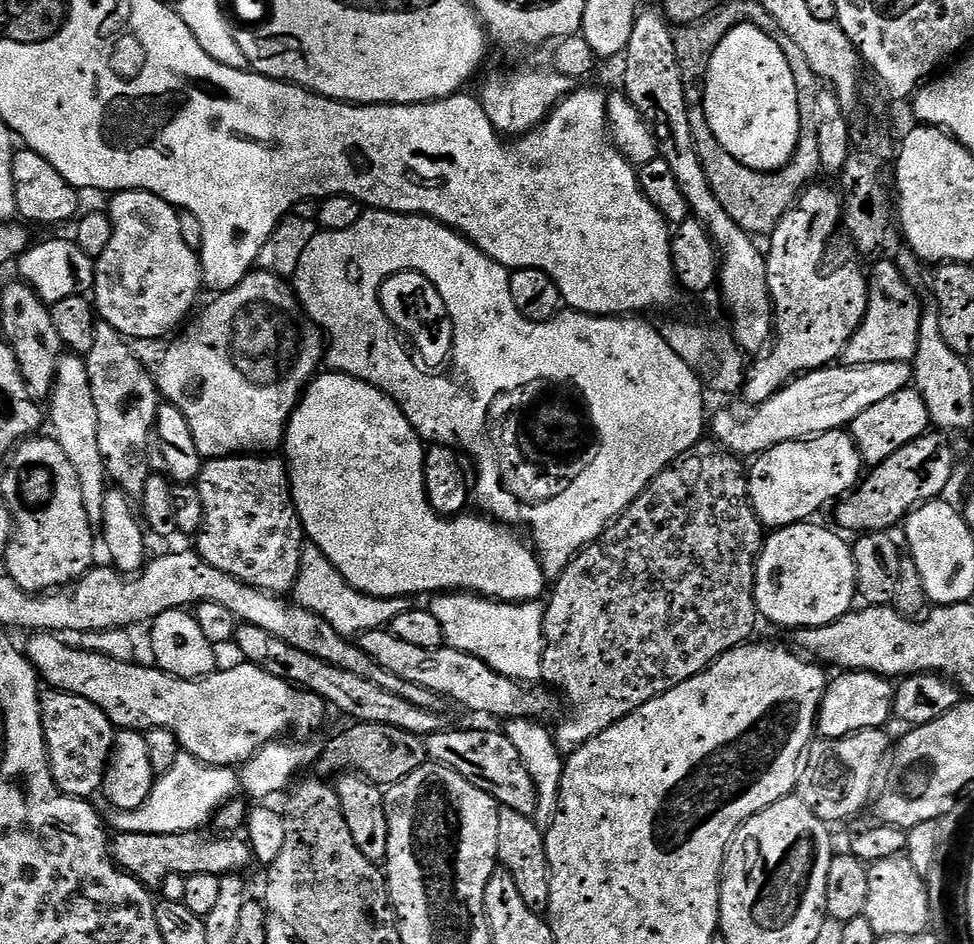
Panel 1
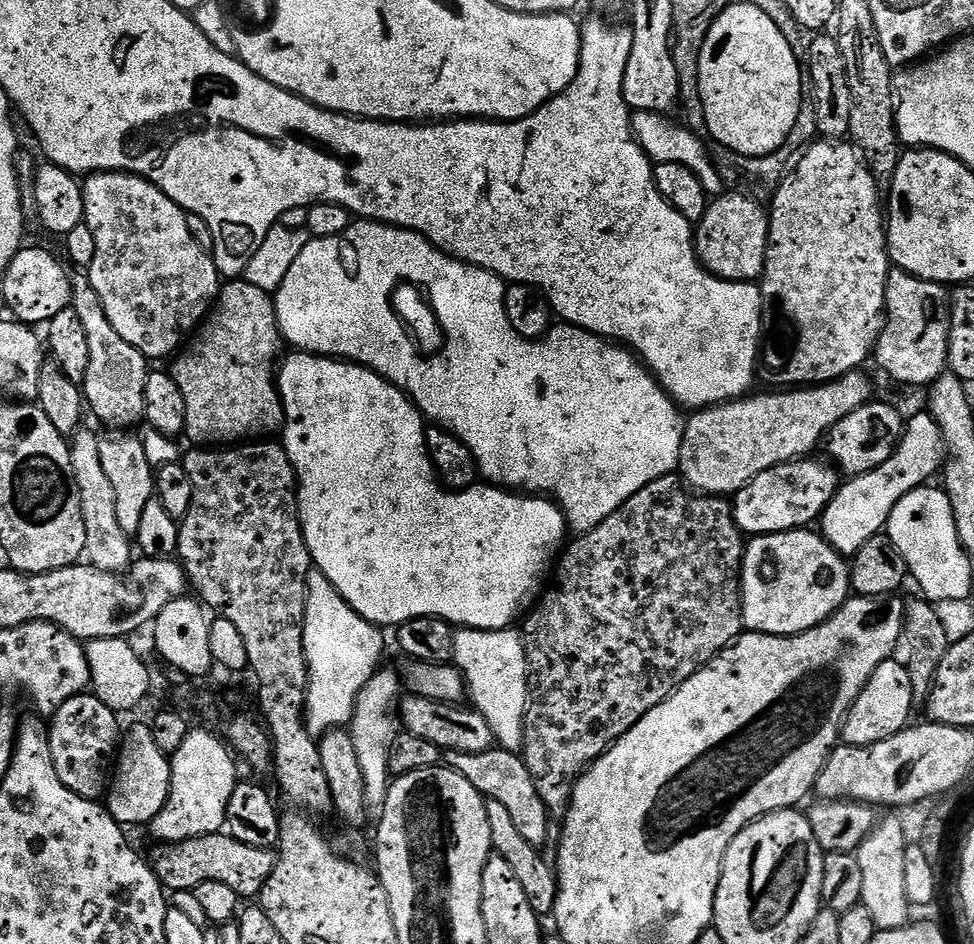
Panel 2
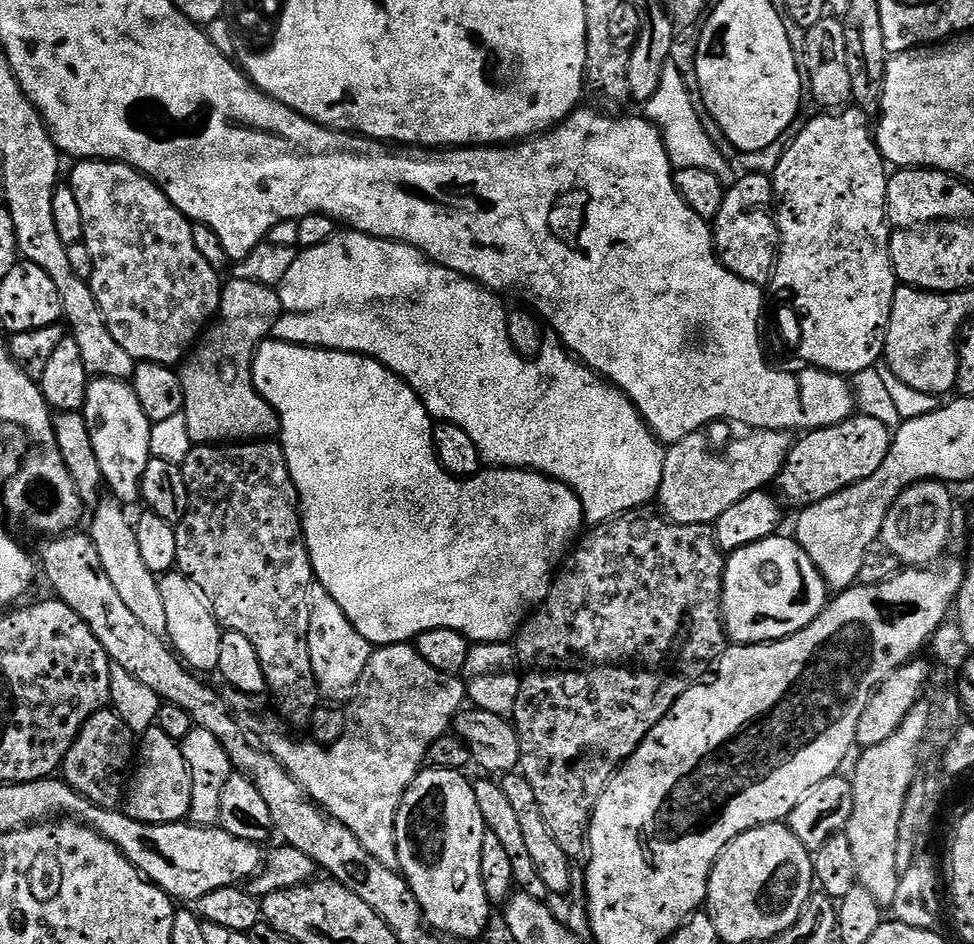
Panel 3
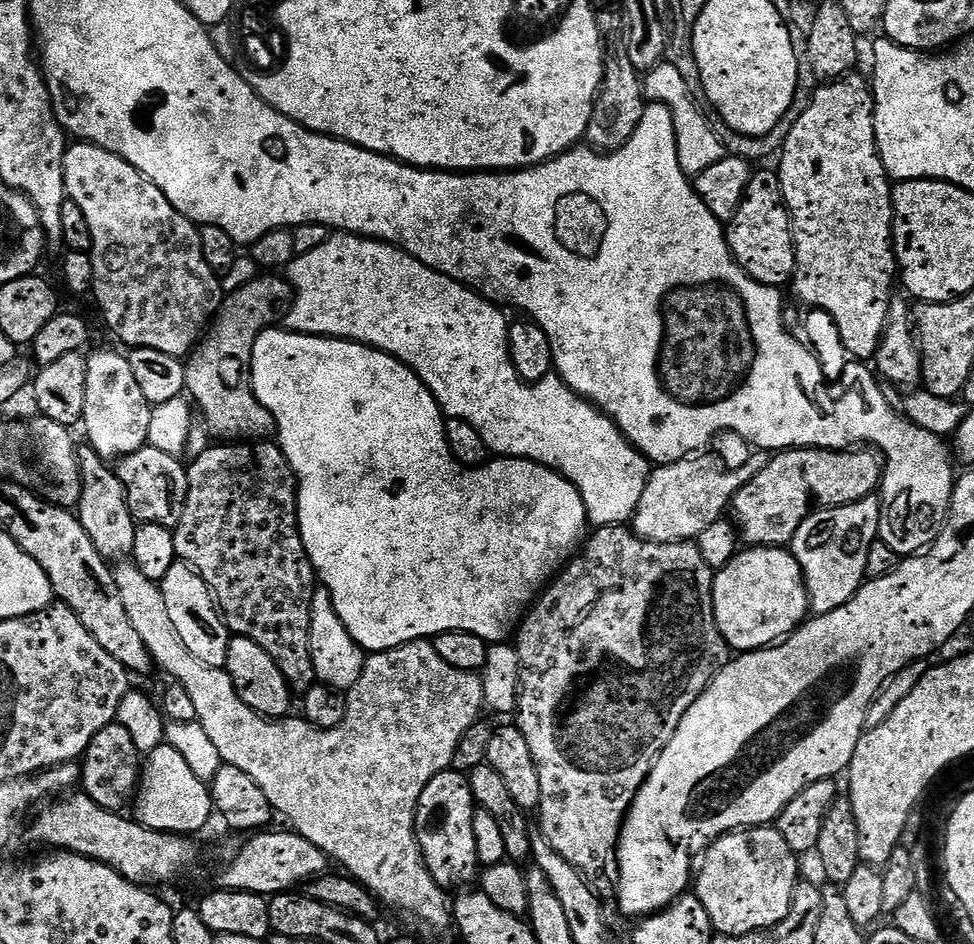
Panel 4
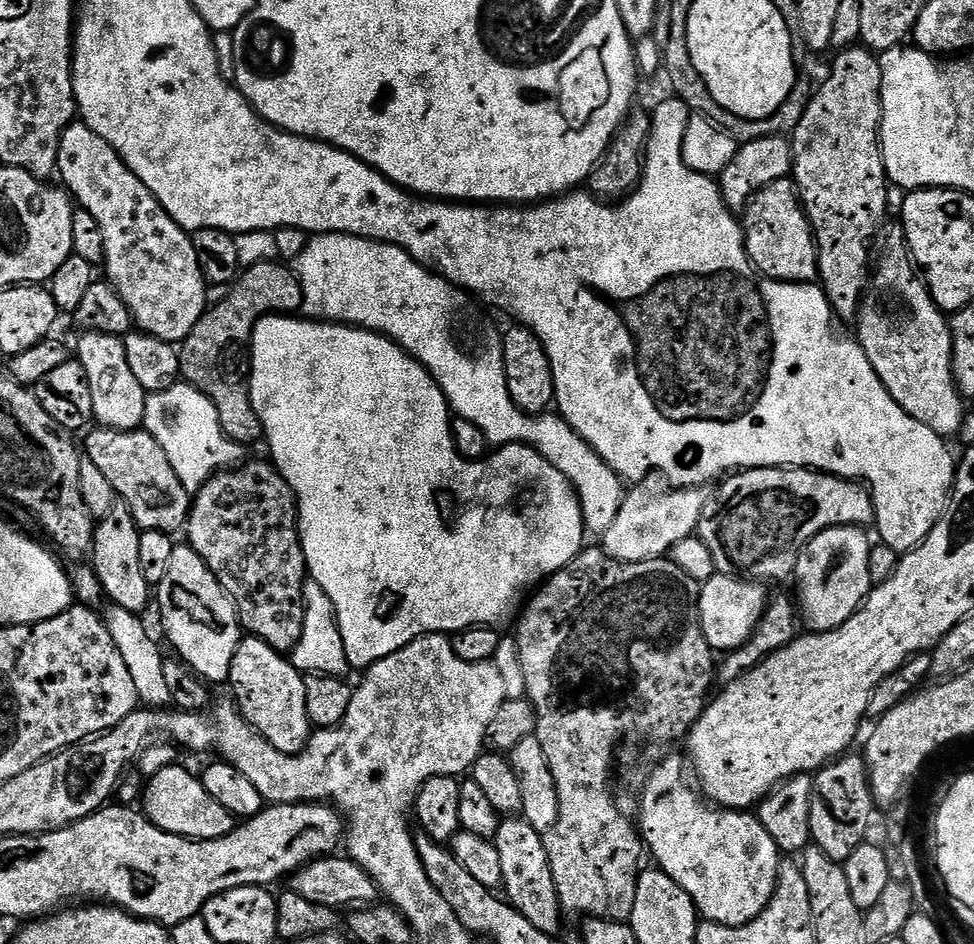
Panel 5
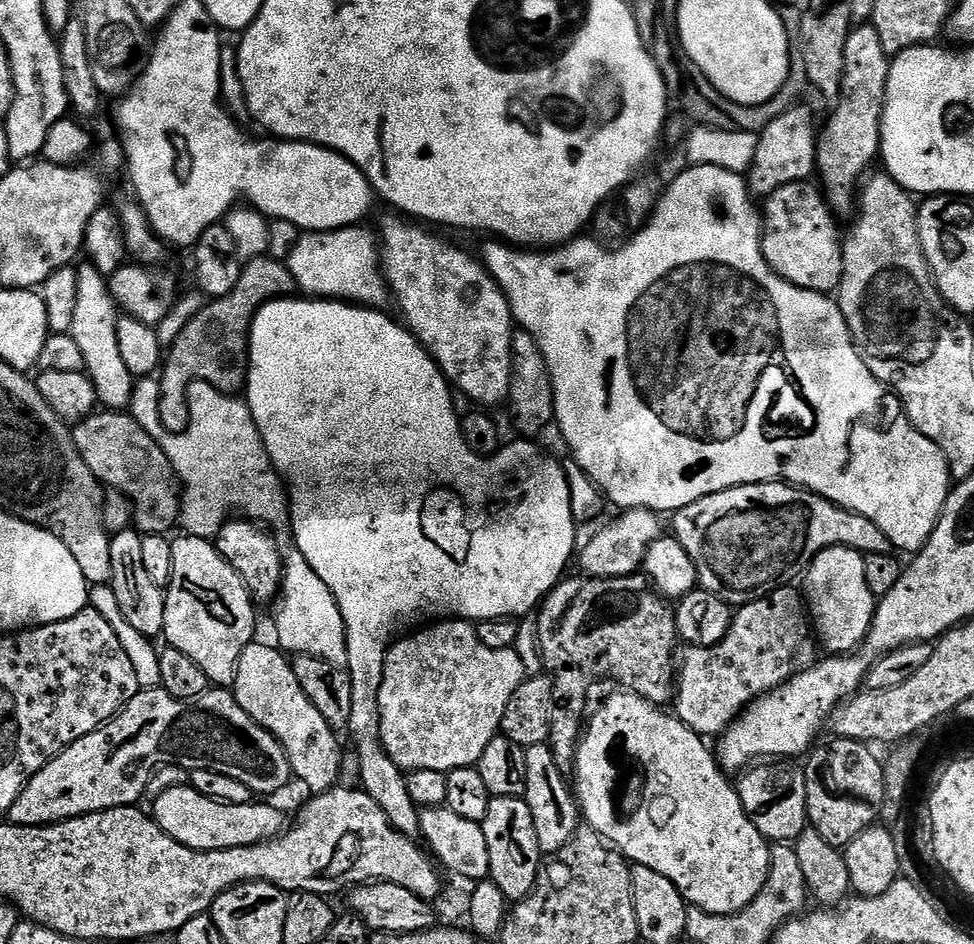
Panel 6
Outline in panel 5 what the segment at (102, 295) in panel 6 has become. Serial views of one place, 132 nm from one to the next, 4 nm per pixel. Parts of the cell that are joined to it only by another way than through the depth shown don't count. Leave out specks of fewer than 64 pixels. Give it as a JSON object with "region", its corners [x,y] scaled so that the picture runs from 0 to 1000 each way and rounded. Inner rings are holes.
{"region":[[[87,352],[81,357],[76,373],[88,392],[92,405],[92,422],[97,425],[95,446],[102,452],[116,453],[122,458],[139,458],[147,450],[152,419],[146,405],[138,400],[133,383],[129,383],[129,367],[122,356],[104,352]]]}

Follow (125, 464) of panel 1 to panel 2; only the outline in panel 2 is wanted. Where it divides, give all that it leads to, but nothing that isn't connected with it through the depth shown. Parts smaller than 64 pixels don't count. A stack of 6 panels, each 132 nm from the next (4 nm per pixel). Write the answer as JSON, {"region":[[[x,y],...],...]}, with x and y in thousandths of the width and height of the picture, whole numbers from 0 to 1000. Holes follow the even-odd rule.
{"region":[[[89,291],[74,292],[74,326],[80,337],[84,337],[88,363],[92,367],[92,392],[88,392],[84,414],[93,440],[95,436],[109,452],[115,453],[111,456],[139,454],[136,452],[149,444],[150,400],[154,393],[152,378],[138,371],[138,367],[113,345],[113,337],[109,337],[109,328],[105,328],[105,320],[101,311],[97,311],[97,303],[92,303]]]}

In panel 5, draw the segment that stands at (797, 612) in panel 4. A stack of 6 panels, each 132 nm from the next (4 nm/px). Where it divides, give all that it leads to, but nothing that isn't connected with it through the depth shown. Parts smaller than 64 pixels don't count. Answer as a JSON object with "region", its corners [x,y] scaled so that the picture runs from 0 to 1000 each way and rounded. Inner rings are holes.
{"region":[[[734,609],[719,620],[719,662],[725,680],[739,693],[753,691],[774,672],[782,650],[789,646],[790,628],[784,628],[783,618],[749,610]]]}

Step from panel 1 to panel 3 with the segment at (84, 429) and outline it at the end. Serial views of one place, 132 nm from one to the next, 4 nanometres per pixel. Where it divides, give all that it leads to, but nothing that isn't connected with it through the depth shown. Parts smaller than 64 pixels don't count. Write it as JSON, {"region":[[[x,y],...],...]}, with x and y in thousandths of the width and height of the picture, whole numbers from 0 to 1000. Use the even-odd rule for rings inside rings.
{"region":[[[107,528],[104,529],[102,534],[98,535],[95,542],[99,543],[94,547],[92,567],[97,578],[101,578],[101,587],[105,590],[105,601],[109,603],[113,617],[117,617],[117,625],[121,625],[125,638],[129,638],[129,642],[136,647],[138,655],[142,655],[142,659],[146,659],[146,663],[150,663],[150,667],[154,667],[154,672],[171,675],[170,638],[166,638],[164,615],[161,607],[150,604],[150,595],[146,595],[146,583],[142,583],[142,570],[137,552],[134,550],[131,552],[131,547],[127,543],[130,542],[128,535],[118,528]]]}

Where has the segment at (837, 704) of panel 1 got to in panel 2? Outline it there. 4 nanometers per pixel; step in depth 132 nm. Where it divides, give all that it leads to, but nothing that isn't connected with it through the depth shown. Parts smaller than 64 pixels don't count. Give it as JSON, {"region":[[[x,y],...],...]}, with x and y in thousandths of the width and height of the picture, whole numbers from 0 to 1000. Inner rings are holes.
{"region":[[[918,698],[908,699],[906,706],[897,710],[885,735],[881,735],[881,739],[871,754],[871,760],[867,763],[866,787],[873,790],[893,790],[897,786],[906,786],[933,770],[937,762],[935,758],[938,756],[937,739],[938,731],[935,729],[934,714]]]}

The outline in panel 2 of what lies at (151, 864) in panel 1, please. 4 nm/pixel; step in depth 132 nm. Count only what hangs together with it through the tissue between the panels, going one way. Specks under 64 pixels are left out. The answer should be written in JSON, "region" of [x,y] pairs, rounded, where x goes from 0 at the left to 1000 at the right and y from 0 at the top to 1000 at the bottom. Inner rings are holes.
{"region":[[[237,883],[195,888],[186,894],[169,893],[165,898],[168,899],[158,910],[158,923],[174,946],[195,945],[207,934],[228,934],[248,951],[263,951],[273,939],[273,930],[281,926],[285,908],[280,899],[253,896],[253,892],[244,892]]]}

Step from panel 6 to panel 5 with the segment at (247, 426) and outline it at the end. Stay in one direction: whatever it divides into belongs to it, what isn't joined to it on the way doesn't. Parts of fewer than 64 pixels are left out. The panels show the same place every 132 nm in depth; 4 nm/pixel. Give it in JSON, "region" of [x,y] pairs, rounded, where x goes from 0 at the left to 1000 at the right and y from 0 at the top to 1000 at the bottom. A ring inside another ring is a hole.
{"region":[[[183,405],[170,413],[155,416],[150,426],[147,452],[160,465],[162,472],[170,477],[170,485],[175,485],[175,494],[179,494],[179,502],[183,502],[183,511],[187,511],[187,515],[191,515],[195,523],[204,521],[205,516],[223,500],[247,490],[247,471],[241,470],[228,456],[228,447],[224,447],[224,434],[220,426],[216,426],[216,422],[211,422],[211,417],[204,415],[197,407]]]}

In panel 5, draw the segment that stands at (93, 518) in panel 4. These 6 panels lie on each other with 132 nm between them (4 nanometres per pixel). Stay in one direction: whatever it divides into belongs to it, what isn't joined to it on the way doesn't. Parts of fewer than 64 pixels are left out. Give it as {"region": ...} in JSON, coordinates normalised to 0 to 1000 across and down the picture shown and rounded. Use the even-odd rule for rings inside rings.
{"region":[[[125,532],[120,533],[119,537],[113,540],[113,544],[102,548],[92,587],[99,611],[107,622],[107,631],[114,639],[141,650],[147,649],[147,644],[152,640],[152,631],[154,636],[154,621],[146,608],[142,584],[145,563],[131,537]]]}

